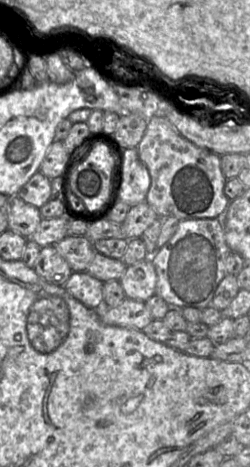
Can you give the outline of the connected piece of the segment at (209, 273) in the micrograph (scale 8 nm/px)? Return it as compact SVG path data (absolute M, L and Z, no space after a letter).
M217 218L180 220L176 232L168 242L154 254L150 254L157 274L156 295L161 297L170 306L170 309L185 307L204 309L211 305L219 283L228 274L225 261L230 252Z

